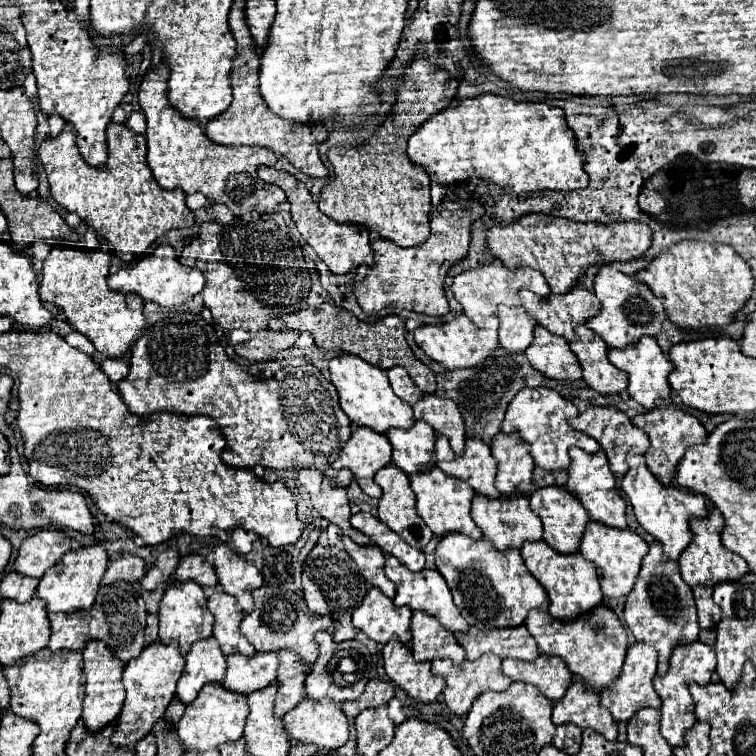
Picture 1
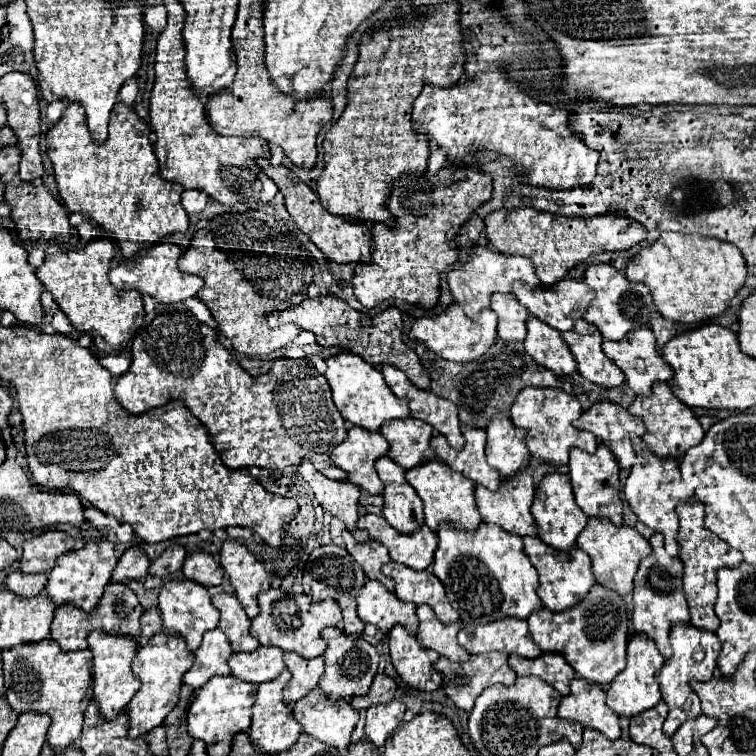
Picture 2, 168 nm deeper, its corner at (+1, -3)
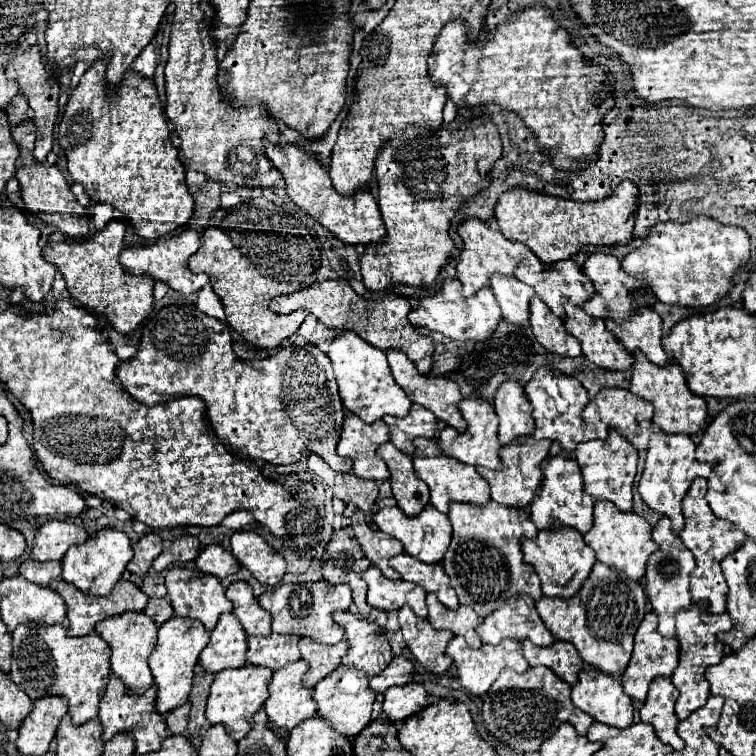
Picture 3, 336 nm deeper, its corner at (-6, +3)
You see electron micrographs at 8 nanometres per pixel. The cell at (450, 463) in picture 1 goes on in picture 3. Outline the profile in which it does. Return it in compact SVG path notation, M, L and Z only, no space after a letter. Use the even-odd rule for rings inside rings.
M460 401L460 413L468 423L466 433L458 433L454 427L446 427L440 437L438 437L438 445L446 455L452 455L454 459L468 463L468 465L476 465L476 467L488 467L488 469L500 469L502 461L500 461L500 443L498 443L498 421L496 421L496 413L492 409L492 405L484 405L484 401Z

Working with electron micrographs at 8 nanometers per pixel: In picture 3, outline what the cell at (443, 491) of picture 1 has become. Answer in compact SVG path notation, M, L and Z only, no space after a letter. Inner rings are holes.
M420 439L420 445L416 449L414 455L414 471L416 477L426 481L426 485L430 487L430 503L440 511L440 513L448 513L448 505L450 501L460 501L460 503L470 503L470 505L486 505L490 501L490 487L488 483L478 475L476 467L466 465L454 457L444 455L436 443Z

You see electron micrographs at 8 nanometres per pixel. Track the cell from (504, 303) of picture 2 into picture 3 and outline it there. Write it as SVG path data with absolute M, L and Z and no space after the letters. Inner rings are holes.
M490 277L490 287L500 303L502 319L512 325L528 325L528 303L534 295L534 289L530 285L524 285L522 281L514 277Z

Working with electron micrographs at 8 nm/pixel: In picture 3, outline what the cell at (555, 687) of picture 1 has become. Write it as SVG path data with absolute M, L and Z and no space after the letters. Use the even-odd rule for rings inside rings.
M524 641L522 651L532 667L544 665L560 675L568 685L574 685L578 681L578 673L584 667L584 661L580 659L576 647L566 641L554 641L550 647L536 647L532 641Z

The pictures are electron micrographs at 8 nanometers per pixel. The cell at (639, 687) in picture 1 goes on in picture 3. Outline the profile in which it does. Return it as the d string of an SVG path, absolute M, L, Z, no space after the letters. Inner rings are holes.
M646 613L644 621L640 623L636 637L634 637L634 653L630 659L630 665L626 667L626 671L622 673L622 687L624 693L630 699L636 701L646 701L646 693L648 687L654 679L658 677L672 677L672 671L678 665L678 639L666 639L658 633L658 617L656 613Z

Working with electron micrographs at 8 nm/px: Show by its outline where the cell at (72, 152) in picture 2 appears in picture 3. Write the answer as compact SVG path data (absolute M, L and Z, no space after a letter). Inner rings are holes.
M96 61L72 91L58 123L56 139L68 159L68 173L96 203L108 203L122 213L143 239L154 241L186 225L194 199L186 187L186 169L172 145L156 85L132 71L124 75L116 101L108 101L104 61Z

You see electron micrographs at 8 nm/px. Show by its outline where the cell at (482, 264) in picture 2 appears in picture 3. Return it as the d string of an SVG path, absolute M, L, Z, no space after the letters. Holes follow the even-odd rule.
M468 219L458 227L458 233L464 241L464 251L460 253L456 265L456 277L464 285L464 295L470 297L478 293L482 287L488 287L488 279L492 273L500 273L506 277L514 276L522 281L530 273L540 273L545 265L524 245L508 241L500 231L490 229L486 223L478 219Z

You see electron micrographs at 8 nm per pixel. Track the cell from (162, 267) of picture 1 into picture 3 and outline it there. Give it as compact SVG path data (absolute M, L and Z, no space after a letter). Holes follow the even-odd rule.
M189 228L176 236L160 238L160 241L146 243L146 245L136 245L136 247L128 247L120 253L120 265L130 273L130 263L132 263L132 275L150 275L156 281L166 283L168 287L172 287L178 293L190 295L196 293L198 289L202 289L208 283L208 275L206 273L192 273L188 267L188 258L190 255L198 251L201 245L201 234Z

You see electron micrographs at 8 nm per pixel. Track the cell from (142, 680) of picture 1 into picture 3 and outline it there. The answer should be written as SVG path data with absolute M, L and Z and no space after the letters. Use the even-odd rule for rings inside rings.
M172 617L168 619L160 629L158 629L158 641L154 651L148 657L152 675L154 675L154 683L156 683L156 713L166 715L172 709L176 709L178 705L184 705L188 701L190 689L192 689L192 669L198 663L198 657L202 653L202 649L208 645L210 633L204 629L204 625L200 625L200 621L192 621L192 619L184 619L184 617Z

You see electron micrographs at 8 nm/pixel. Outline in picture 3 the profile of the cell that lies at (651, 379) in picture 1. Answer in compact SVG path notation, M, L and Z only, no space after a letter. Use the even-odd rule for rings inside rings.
M642 309L640 315L632 315L624 325L606 321L606 329L630 355L640 351L656 365L668 363L666 351L662 349L662 319L654 309Z

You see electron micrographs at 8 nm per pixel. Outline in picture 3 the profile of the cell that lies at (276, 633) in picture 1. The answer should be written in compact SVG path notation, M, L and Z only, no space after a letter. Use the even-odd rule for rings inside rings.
M326 581L316 583L284 583L258 597L258 603L272 617L272 631L282 635L310 637L322 645L334 645L344 637L344 631L332 621L336 609L348 609L352 605L352 591L348 585L328 585Z

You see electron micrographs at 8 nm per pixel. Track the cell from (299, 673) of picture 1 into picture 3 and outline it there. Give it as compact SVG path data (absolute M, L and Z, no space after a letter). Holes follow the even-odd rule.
M304 637L304 639L300 639L298 647L300 647L300 657L310 665L302 677L302 685L314 687L320 679L330 675L340 665L340 659L344 657L348 643L342 639L336 645L320 645L320 643L314 643L312 639Z

